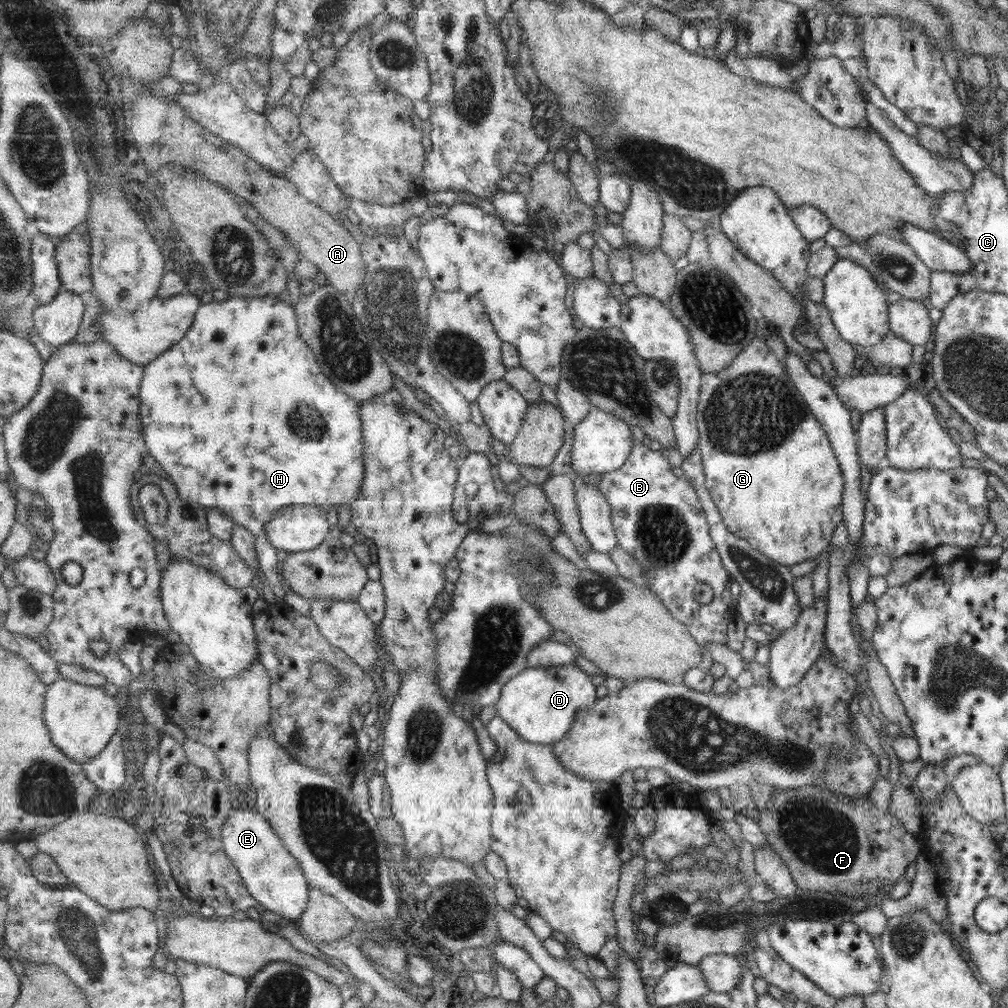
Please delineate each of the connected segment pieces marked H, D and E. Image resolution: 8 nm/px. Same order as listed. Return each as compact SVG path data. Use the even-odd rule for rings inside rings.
M276 295L265 297L229 296L221 302L203 302L195 316L195 322L181 341L174 344L166 353L160 354L150 365L144 367L142 389L140 390L140 414L147 450L170 476L182 501L207 508L220 508L227 517L250 530L257 537L256 549L260 562L260 570L266 577L274 594L273 599L285 605L286 585L281 574L281 562L277 556L277 548L270 544L266 536L266 526L270 520L289 505L319 505L351 507L360 497L366 474L366 456L363 453L364 432L360 415L361 403L341 392L319 368L314 351L302 337L298 325L295 308L289 302L281 302Z
M576 660L567 667L528 666L503 688L496 715L505 719L524 739L553 746L574 729L578 714L591 710L598 698L597 686L589 674L577 667Z
M234 804L222 835L227 856L238 867L251 896L265 909L272 910L291 922L299 922L310 902L310 882L299 859L287 850L271 823L259 814L257 808L241 810L238 804Z

